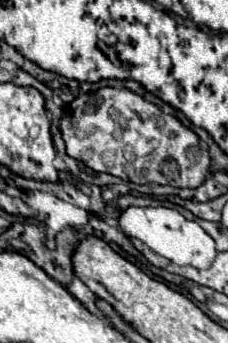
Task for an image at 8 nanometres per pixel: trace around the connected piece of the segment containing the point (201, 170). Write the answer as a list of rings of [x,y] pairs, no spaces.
[[[100,88],[98,92],[80,94],[72,104],[66,106],[62,122],[60,122],[62,138],[66,142],[66,152],[84,162],[88,168],[96,172],[108,172],[124,182],[134,184],[160,184],[174,188],[196,188],[210,172],[210,156],[200,154],[198,136],[186,128],[178,118],[164,114],[158,106],[146,102],[142,96],[126,90],[126,88]]]

